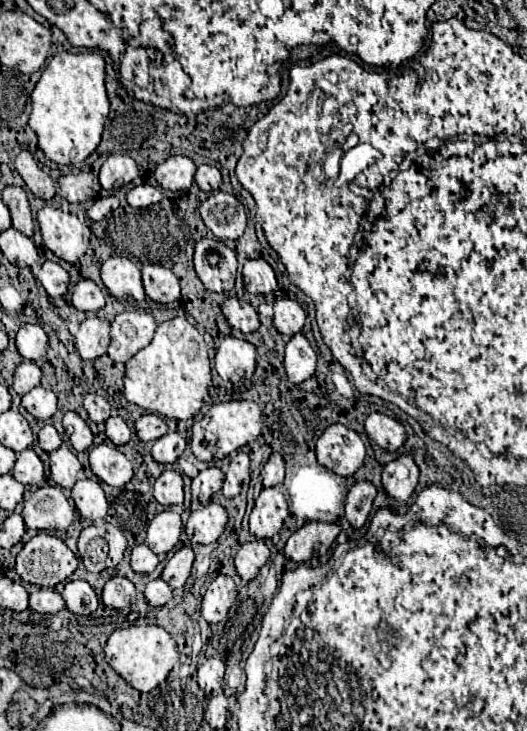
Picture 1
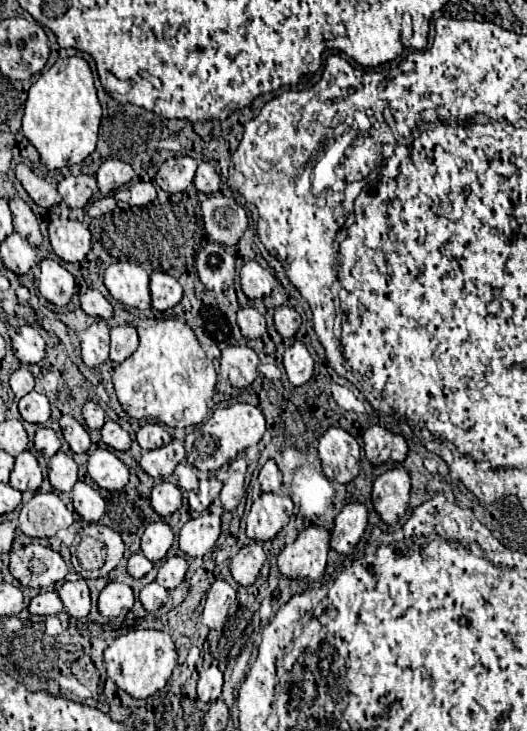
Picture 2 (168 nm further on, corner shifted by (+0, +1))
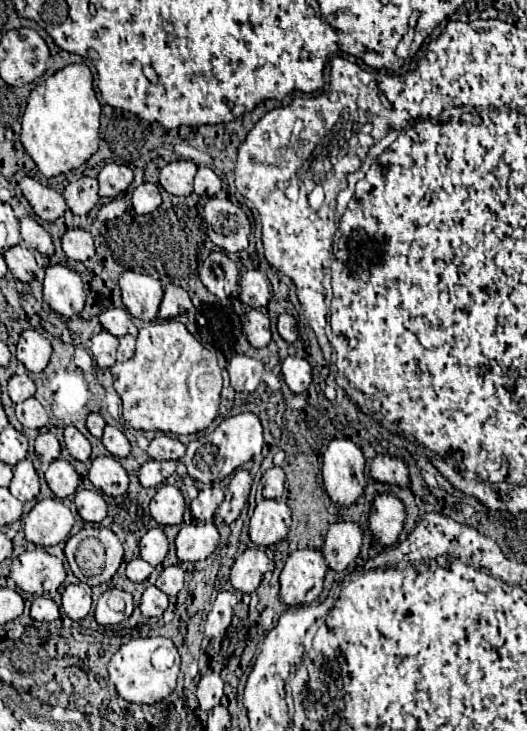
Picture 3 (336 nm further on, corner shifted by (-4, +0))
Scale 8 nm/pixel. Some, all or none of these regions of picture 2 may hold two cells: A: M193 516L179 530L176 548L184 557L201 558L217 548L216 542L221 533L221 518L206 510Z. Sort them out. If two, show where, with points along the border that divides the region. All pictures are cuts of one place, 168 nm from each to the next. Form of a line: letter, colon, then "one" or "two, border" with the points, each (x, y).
A: one

